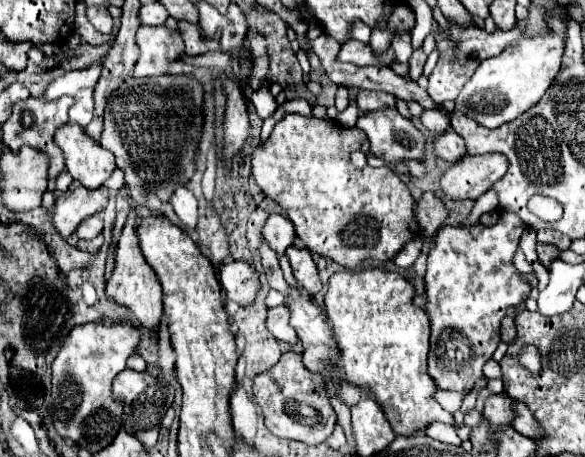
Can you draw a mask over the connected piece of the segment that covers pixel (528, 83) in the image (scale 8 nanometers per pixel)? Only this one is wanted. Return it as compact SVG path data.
M554 18L550 20L550 28L552 34L526 38L514 46L508 46L500 56L480 62L474 76L460 90L454 110L476 120L480 126L494 130L534 106L560 70L560 58L564 50L564 24Z

